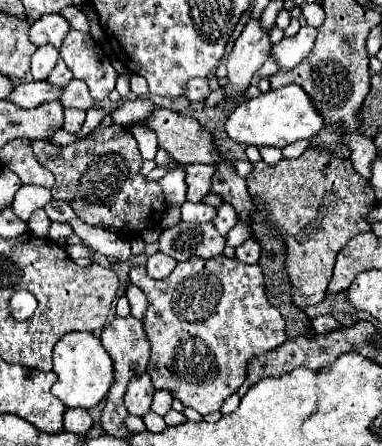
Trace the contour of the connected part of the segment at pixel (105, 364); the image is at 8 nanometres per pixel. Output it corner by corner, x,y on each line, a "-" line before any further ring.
68,333
68,335
64,335
56,343
52,357
54,357
54,373
58,375
58,381
52,387
52,393
66,407
90,409
106,397
106,393
114,381
114,369
112,369
110,355
94,333

